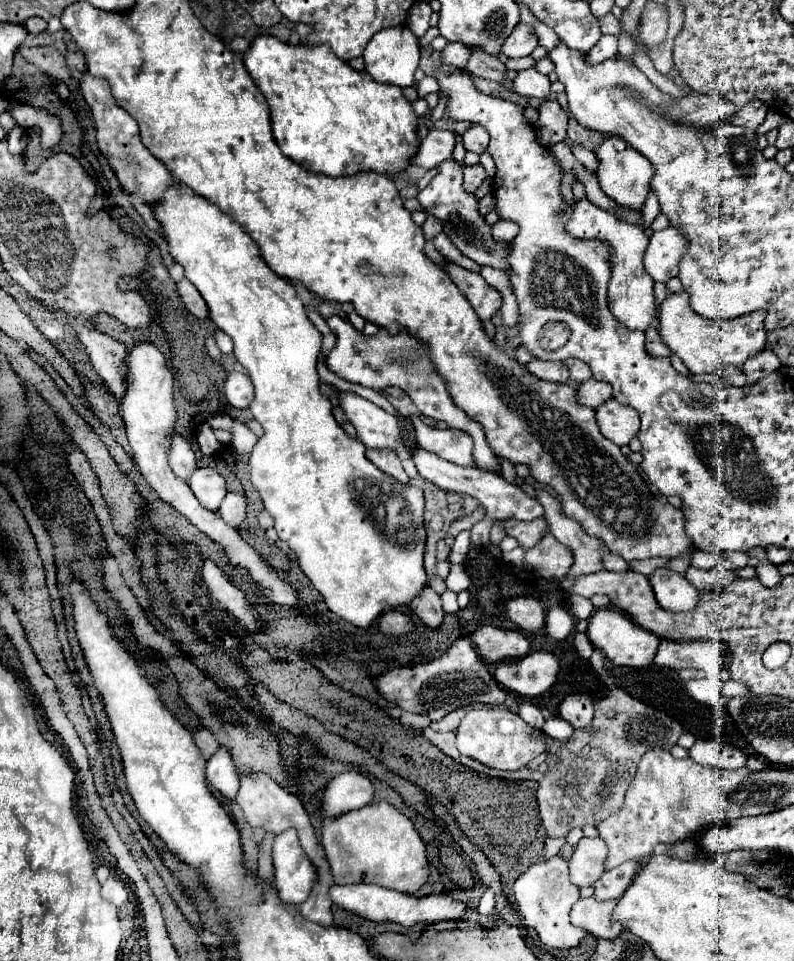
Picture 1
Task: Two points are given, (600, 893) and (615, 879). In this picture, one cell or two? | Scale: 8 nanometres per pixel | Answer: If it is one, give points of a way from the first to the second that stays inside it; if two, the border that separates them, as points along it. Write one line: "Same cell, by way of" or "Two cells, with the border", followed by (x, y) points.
Same cell, by way of (604, 894)

